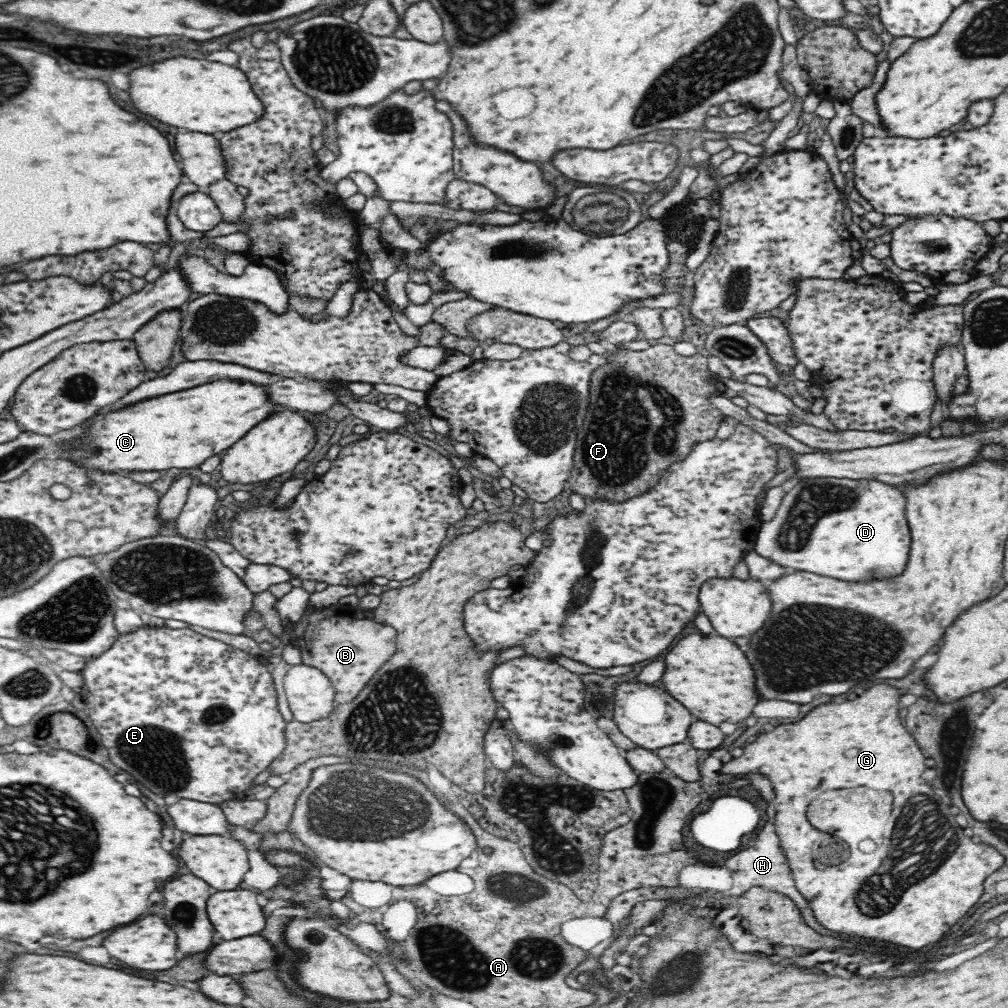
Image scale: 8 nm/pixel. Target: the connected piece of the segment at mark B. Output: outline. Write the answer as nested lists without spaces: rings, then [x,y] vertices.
[[[330,605],[330,610],[307,610],[300,621],[295,624],[289,623],[286,628],[294,630],[291,632],[290,643],[302,650],[302,663],[322,671],[332,681],[338,704],[345,705],[352,702],[362,692],[368,681],[382,668],[382,665],[392,658],[397,650],[397,633],[394,627],[372,622],[372,620],[356,620],[353,616],[334,612],[332,608],[336,606]]]

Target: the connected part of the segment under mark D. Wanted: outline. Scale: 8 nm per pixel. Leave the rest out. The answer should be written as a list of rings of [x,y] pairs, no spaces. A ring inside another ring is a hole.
[[[796,479],[786,487],[775,515],[762,523],[753,550],[780,567],[838,580],[898,576],[910,552],[905,500],[894,485],[878,480]]]

